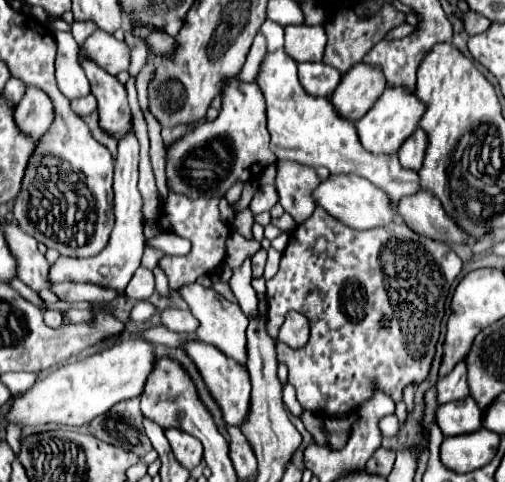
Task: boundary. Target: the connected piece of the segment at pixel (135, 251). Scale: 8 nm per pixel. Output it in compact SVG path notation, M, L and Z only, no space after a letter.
M135 133L127 135L119 141L119 151L115 157L115 229L111 233L109 245L95 257L89 259L73 259L73 257L59 257L51 269L49 269L49 281L51 283L63 283L63 281L83 281L83 283L95 283L105 289L113 289L119 295L125 295L125 287L131 281L133 273L141 265L143 247L145 247L145 235L143 235L143 199L137 189L139 179L139 143Z

